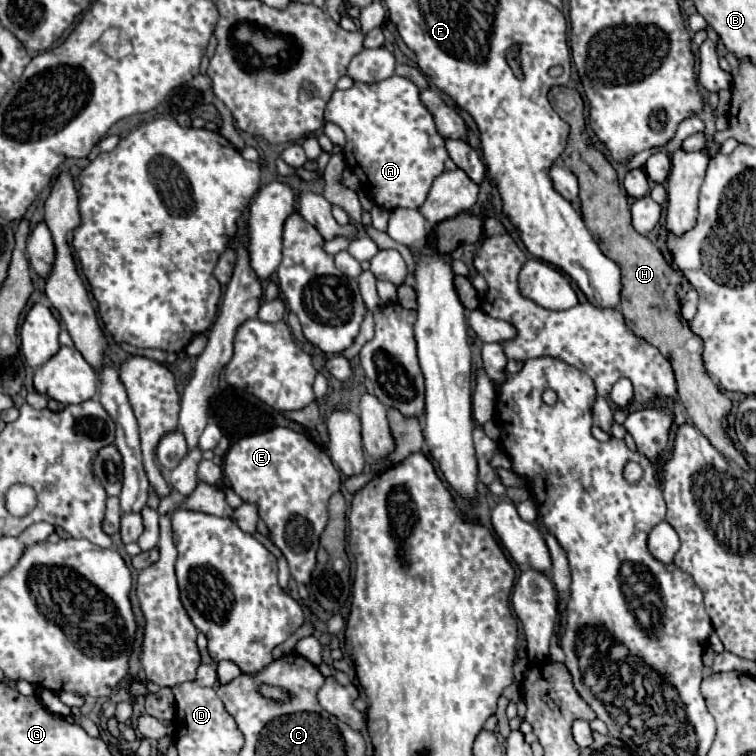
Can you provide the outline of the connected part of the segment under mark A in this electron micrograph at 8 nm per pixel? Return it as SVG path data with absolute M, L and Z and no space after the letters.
M391 76L377 84L355 82L349 90L335 90L325 108L325 122L333 122L345 132L347 144L343 154L349 170L357 174L363 192L385 210L399 206L419 208L427 198L427 190L431 188L433 180L445 171L444 163L449 158L445 140L435 130L433 118L427 114L423 102L419 100L419 89L407 78Z

